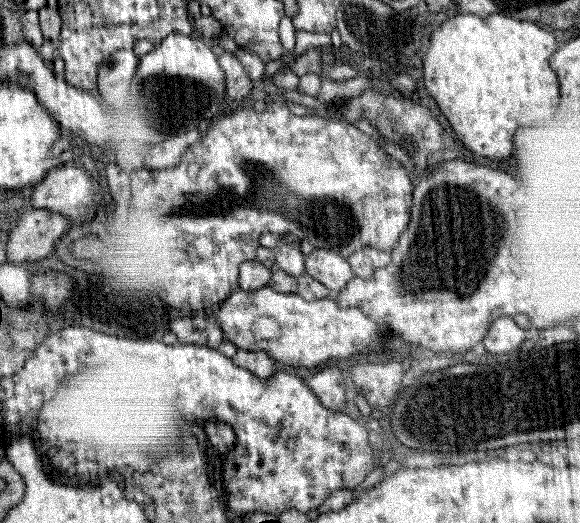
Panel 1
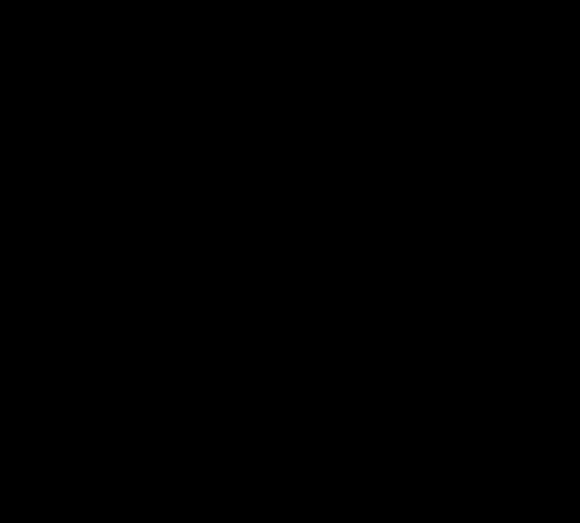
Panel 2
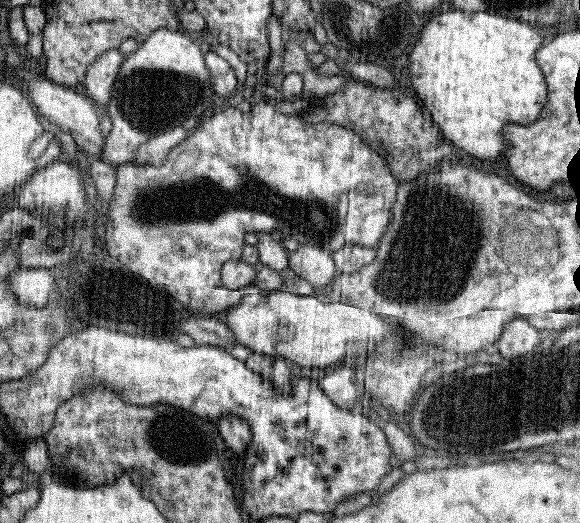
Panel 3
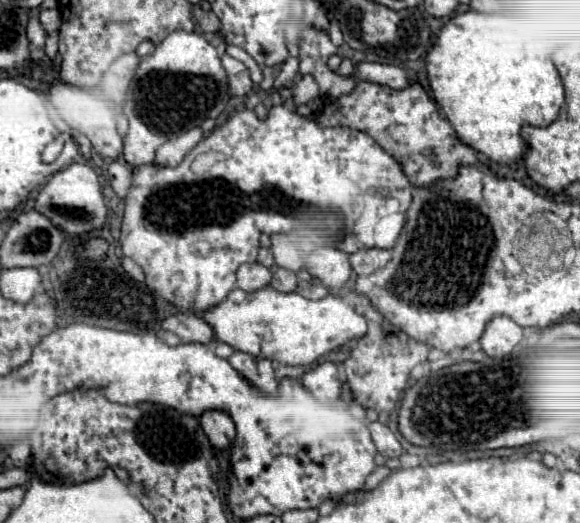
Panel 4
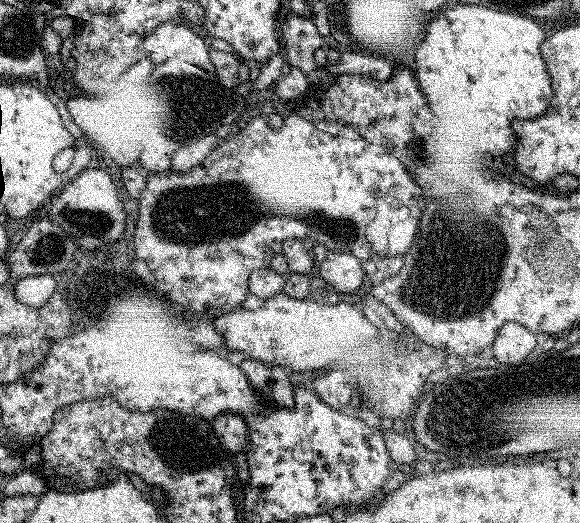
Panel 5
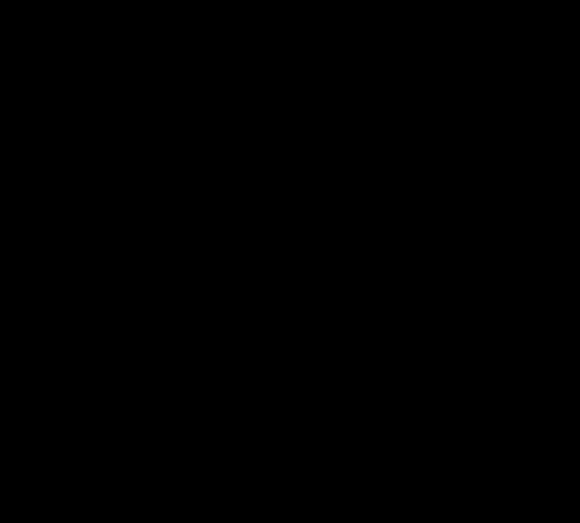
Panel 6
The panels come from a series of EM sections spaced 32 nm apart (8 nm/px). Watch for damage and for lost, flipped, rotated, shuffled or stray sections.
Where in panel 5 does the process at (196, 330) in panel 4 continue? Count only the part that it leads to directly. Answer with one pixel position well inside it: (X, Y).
(201, 333)

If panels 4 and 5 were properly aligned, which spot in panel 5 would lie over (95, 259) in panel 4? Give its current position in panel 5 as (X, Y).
(108, 266)

